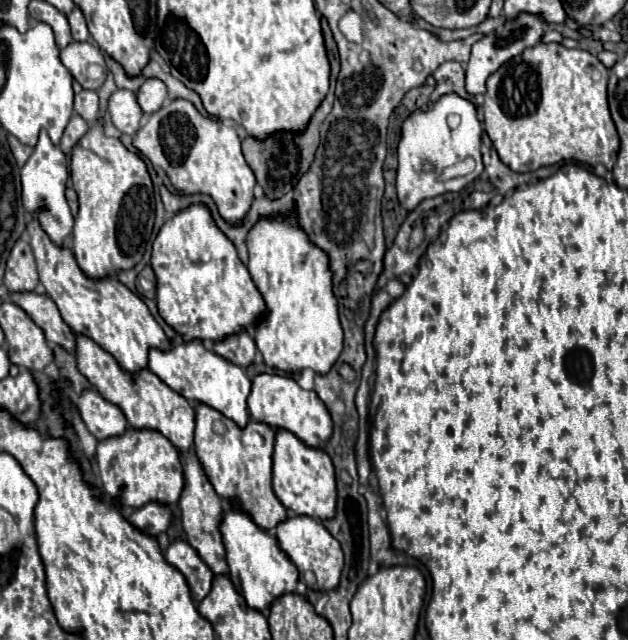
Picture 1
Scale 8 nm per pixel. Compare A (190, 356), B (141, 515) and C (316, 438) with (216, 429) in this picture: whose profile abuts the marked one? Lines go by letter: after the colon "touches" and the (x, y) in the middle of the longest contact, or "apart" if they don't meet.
A: touches (223, 414)
B: apart
C: touches (262, 421)

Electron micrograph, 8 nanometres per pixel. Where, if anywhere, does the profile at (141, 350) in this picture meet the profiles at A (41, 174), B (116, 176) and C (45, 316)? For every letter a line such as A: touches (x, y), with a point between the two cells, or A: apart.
A: touches (45, 231)
B: touches (83, 270)
C: touches (58, 310)

